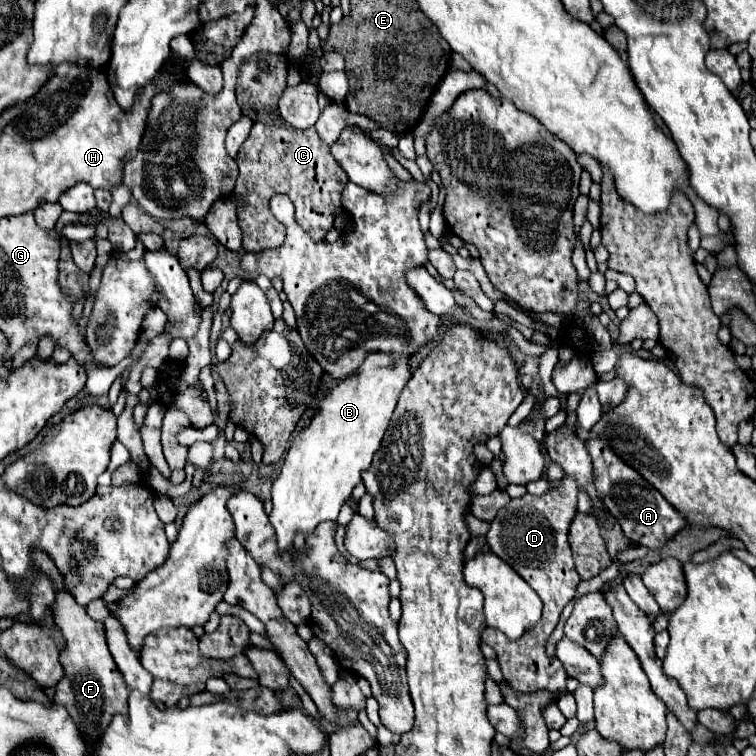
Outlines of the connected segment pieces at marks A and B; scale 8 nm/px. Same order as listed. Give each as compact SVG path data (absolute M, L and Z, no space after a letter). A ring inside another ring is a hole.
M595 437L587 441L587 451L593 459L595 489L599 491L599 497L603 499L607 511L615 515L615 521L621 525L627 539L649 549L661 549L671 537L675 537L685 527L683 515L679 515L665 501L665 497L655 487L651 487L633 467L623 463L623 459L609 447L607 439Z
M371 351L367 353L365 361L357 367L357 371L341 379L319 403L317 415L311 419L311 423L305 429L297 433L297 437L293 439L287 451L281 475L273 481L273 491L271 491L273 511L269 513L269 521L277 533L279 549L283 551L289 549L293 545L293 537L297 531L309 535L319 523L337 519L341 505L349 499L353 487L361 483L361 473L371 465L371 459L379 449L385 429L389 427L399 391L407 385L409 379L411 379L411 369L407 357L395 359L391 353Z

